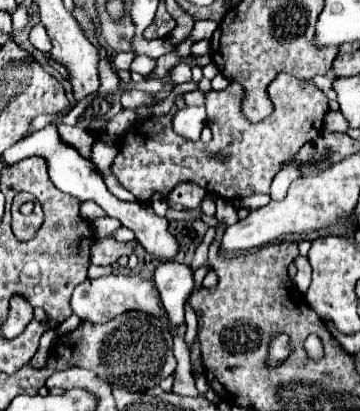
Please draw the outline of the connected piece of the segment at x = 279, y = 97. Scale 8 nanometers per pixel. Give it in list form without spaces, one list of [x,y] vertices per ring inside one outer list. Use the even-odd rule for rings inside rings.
[[[279,75],[267,87],[273,111],[267,119],[251,123],[243,115],[243,87],[231,81],[223,91],[207,93],[209,127],[213,139],[209,143],[183,139],[173,131],[173,115],[181,107],[175,105],[165,117],[151,117],[131,125],[123,139],[111,171],[117,181],[139,201],[155,197],[165,199],[181,181],[207,187],[207,193],[223,199],[243,199],[253,193],[269,193],[273,177],[285,163],[295,159],[297,151],[311,139],[319,137],[320,127],[329,111],[328,99],[309,79],[295,75]]]

